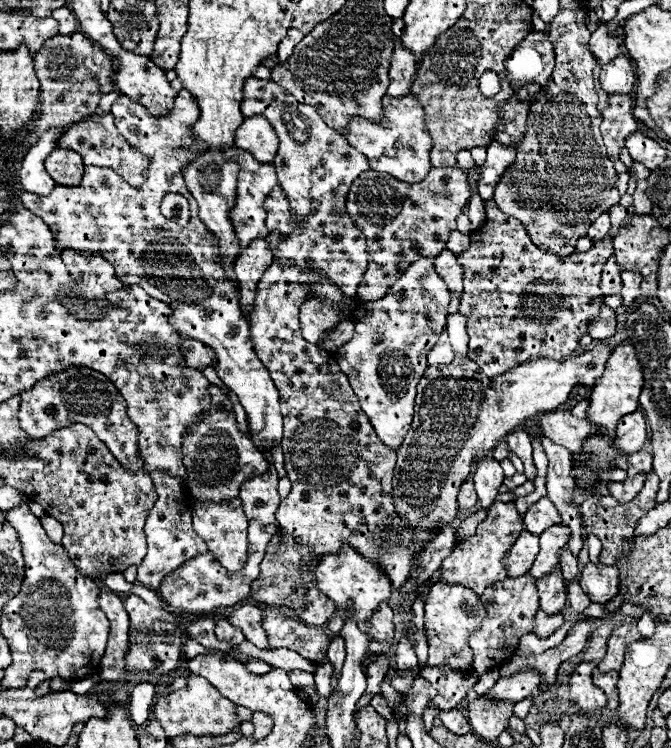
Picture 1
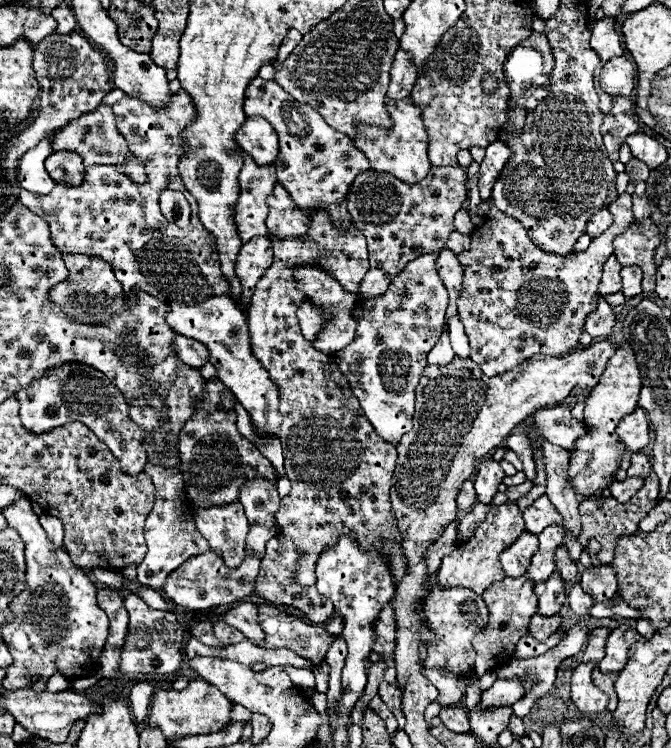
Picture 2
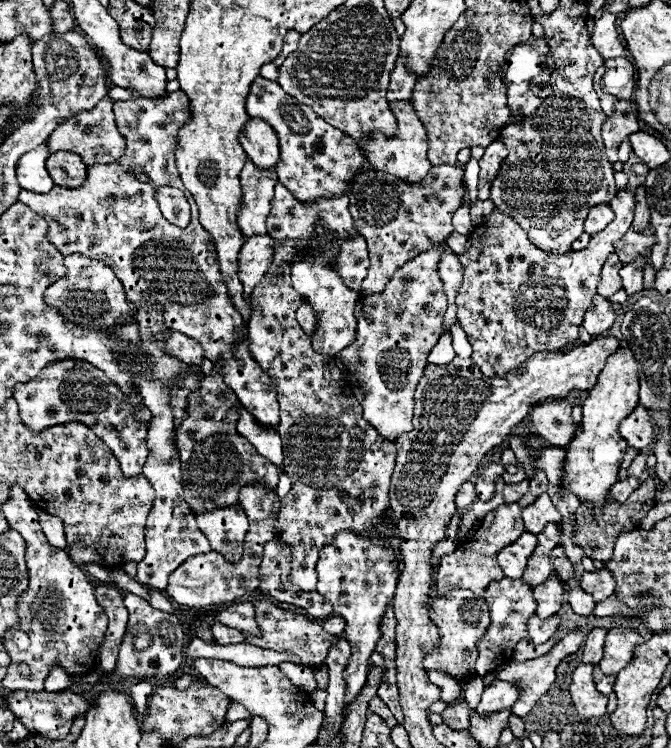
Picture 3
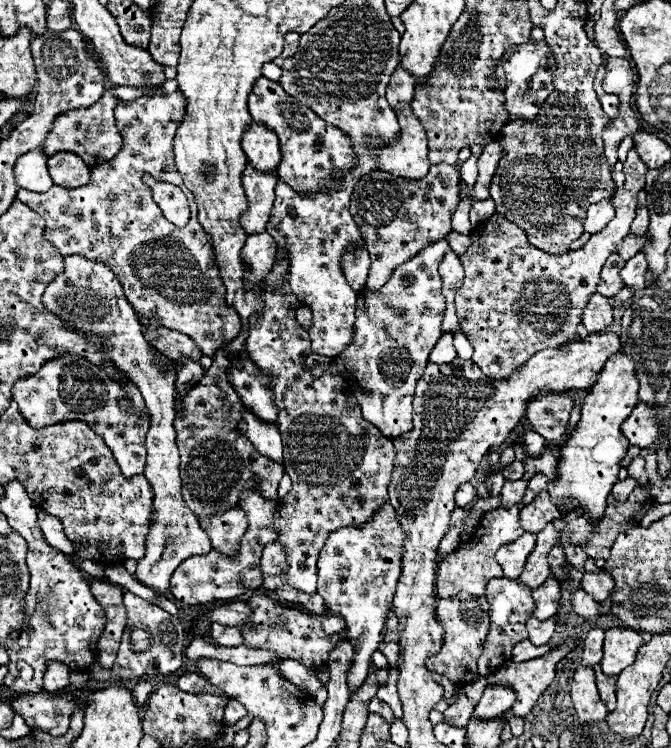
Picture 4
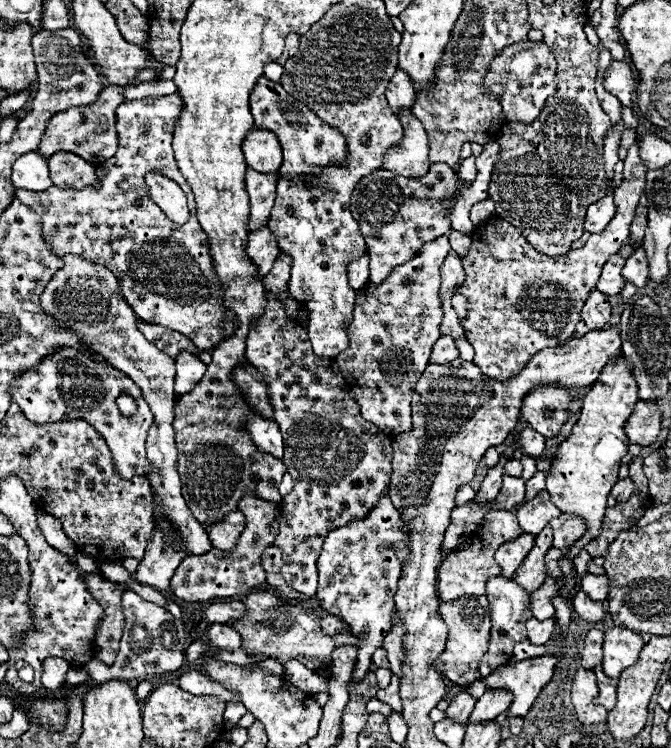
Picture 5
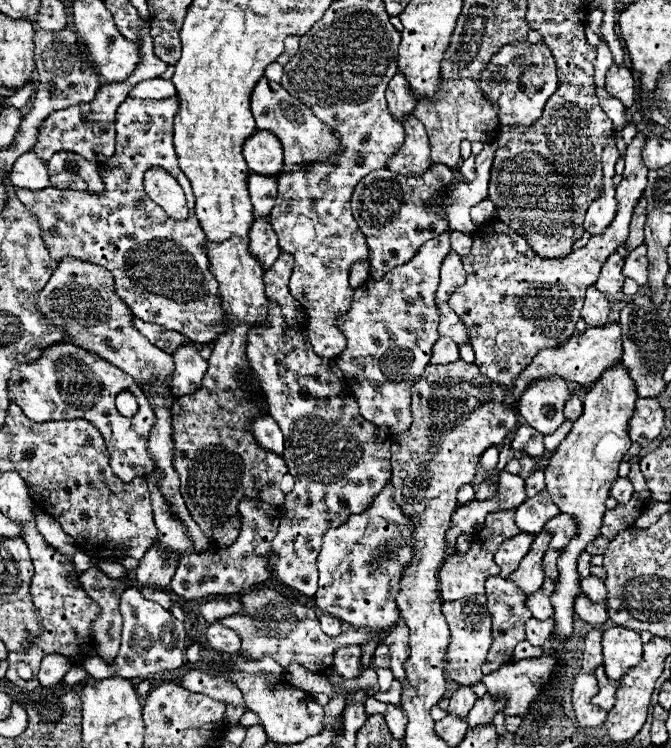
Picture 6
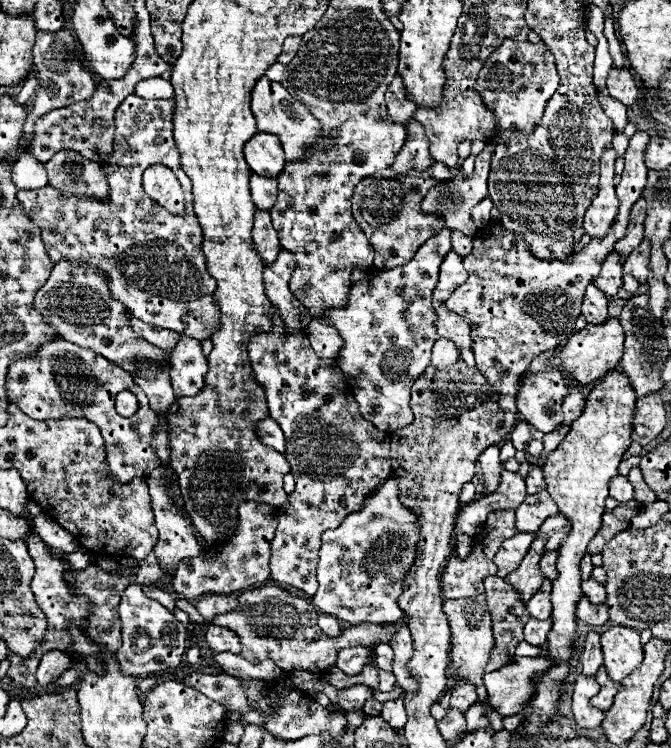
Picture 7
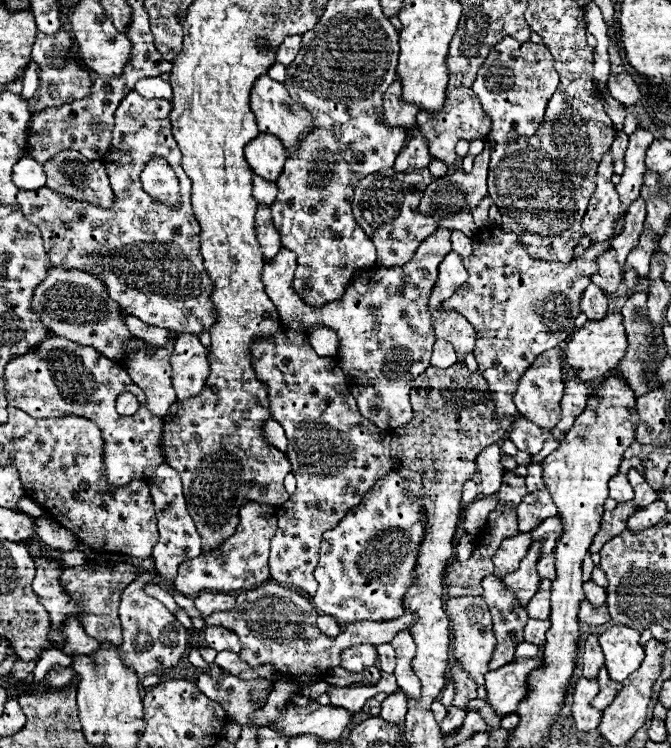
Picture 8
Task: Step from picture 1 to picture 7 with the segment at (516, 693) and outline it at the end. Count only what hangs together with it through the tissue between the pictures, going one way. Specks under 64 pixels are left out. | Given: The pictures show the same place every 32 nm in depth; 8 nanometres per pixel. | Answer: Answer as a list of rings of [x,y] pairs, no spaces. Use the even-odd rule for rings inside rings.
[[[480,700],[478,704],[474,704],[468,712],[466,712],[466,732],[478,730],[478,728],[486,728],[488,726],[488,718],[486,718],[486,708],[492,708],[486,700]]]

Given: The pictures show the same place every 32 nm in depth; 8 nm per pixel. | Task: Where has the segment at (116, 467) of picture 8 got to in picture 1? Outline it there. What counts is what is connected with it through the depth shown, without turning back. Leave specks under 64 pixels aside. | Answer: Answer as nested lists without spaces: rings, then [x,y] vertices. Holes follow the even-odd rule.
[[[68,368],[64,372],[56,372],[48,376],[48,380],[40,380],[32,390],[20,392],[22,404],[18,410],[20,428],[30,440],[42,440],[48,432],[56,428],[66,428],[68,424],[80,422],[96,432],[96,436],[110,448],[116,460],[136,472],[142,468],[142,460],[138,458],[138,430],[126,416],[126,402],[114,384],[100,372],[92,368]]]

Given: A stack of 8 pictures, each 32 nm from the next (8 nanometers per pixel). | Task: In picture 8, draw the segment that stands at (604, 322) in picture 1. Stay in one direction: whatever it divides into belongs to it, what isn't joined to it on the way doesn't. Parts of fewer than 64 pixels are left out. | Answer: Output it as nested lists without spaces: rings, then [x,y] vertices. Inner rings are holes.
[[[588,284],[582,294],[580,310],[588,316],[588,320],[602,320],[608,312],[608,296],[596,284]]]

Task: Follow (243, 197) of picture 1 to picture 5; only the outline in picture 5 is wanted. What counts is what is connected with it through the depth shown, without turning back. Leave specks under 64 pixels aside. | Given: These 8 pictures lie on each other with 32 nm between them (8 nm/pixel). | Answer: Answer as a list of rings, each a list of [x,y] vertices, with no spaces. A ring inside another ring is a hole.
[[[248,168],[244,176],[246,192],[250,196],[250,214],[248,214],[248,232],[262,228],[270,216],[276,198],[278,176],[264,176],[262,172],[252,172]]]

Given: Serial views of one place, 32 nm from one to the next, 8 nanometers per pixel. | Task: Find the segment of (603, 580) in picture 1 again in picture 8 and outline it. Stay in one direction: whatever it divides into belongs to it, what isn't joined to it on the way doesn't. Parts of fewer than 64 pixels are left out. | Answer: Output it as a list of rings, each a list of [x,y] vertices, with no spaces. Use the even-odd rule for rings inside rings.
[[[588,580],[588,582],[584,582],[584,592],[586,592],[586,600],[590,602],[590,604],[594,604],[594,606],[602,606],[604,602],[606,602],[606,590],[602,588],[602,586],[598,586],[596,582],[592,582],[592,580]]]

